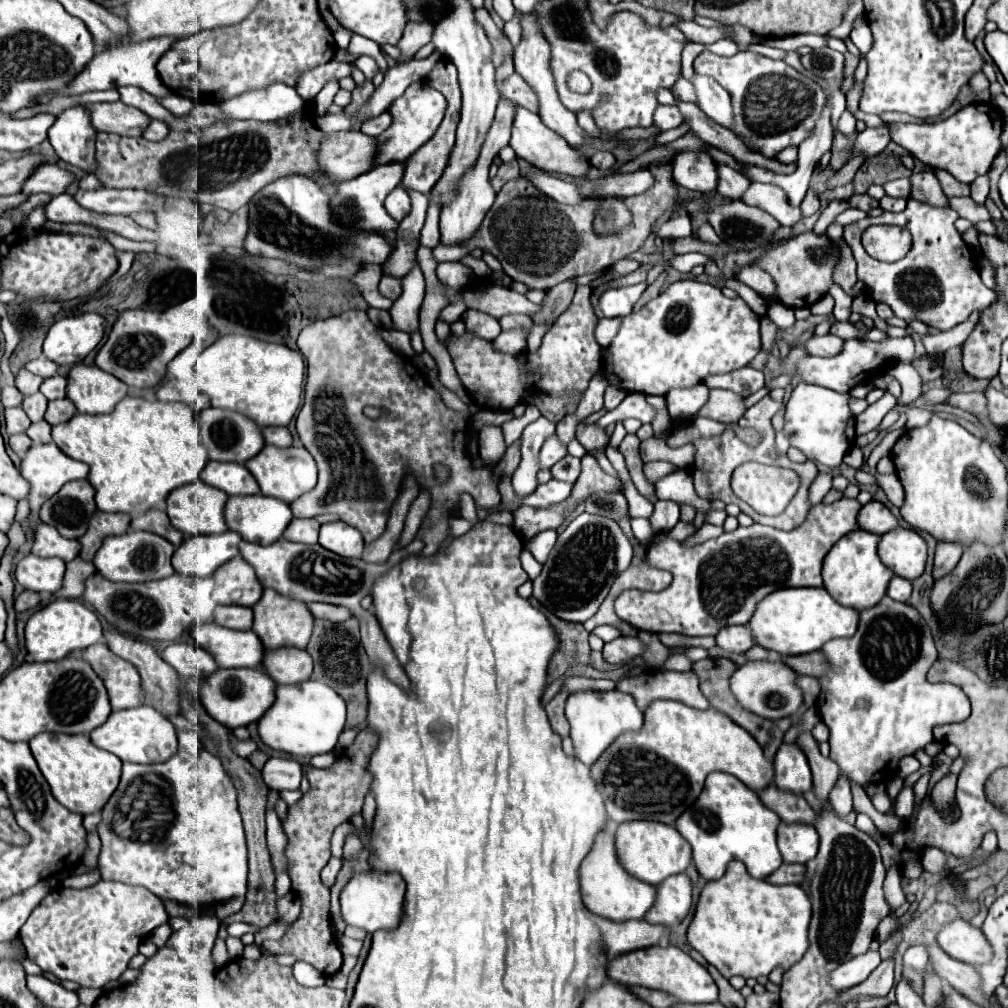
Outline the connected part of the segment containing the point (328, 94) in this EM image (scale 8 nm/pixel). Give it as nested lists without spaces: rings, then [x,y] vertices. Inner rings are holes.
[[[332,80],[332,82],[328,82],[328,84],[316,94],[316,98],[312,100],[312,104],[314,104],[314,108],[316,108],[318,114],[320,114],[320,112],[328,112],[328,106],[332,104],[332,98],[334,98],[334,94],[336,94],[338,90],[340,90],[338,82]]]

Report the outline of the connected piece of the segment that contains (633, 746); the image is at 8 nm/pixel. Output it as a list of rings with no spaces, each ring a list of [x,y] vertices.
[[[654,700],[644,712],[644,726],[638,732],[624,732],[624,736],[620,736],[616,744],[612,744],[612,748],[608,748],[608,752],[604,752],[604,756],[600,756],[592,766],[592,778],[596,780],[606,802],[606,812],[614,822],[656,820],[674,826],[680,814],[690,808],[690,802],[694,804],[698,800],[706,776],[714,770],[736,776],[754,792],[760,792],[774,782],[772,762],[764,758],[760,744],[756,744],[744,728],[722,716],[722,712],[714,712],[714,708],[694,710],[676,700]]]

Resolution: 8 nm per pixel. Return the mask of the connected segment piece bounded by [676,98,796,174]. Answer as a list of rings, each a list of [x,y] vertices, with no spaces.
[[[676,98],[676,106],[684,116],[684,122],[688,122],[690,132],[694,132],[700,140],[722,148],[724,152],[732,154],[738,162],[746,162],[746,164],[754,164],[754,166],[762,166],[780,174],[790,174],[796,170],[796,162],[792,164],[782,164],[776,158],[768,160],[764,156],[760,156],[760,152],[750,152],[744,142],[740,142],[736,138],[736,134],[720,124],[716,124],[714,120],[708,120],[708,116],[704,116],[704,112],[700,112],[700,108],[692,102],[682,102]]]

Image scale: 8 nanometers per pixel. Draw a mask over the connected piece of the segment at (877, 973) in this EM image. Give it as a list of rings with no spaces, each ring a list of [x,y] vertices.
[[[888,958],[888,960],[882,960],[882,964],[862,984],[856,984],[844,992],[838,992],[834,1002],[848,1004],[856,996],[886,996],[892,984],[894,984],[894,962],[892,958]]]

